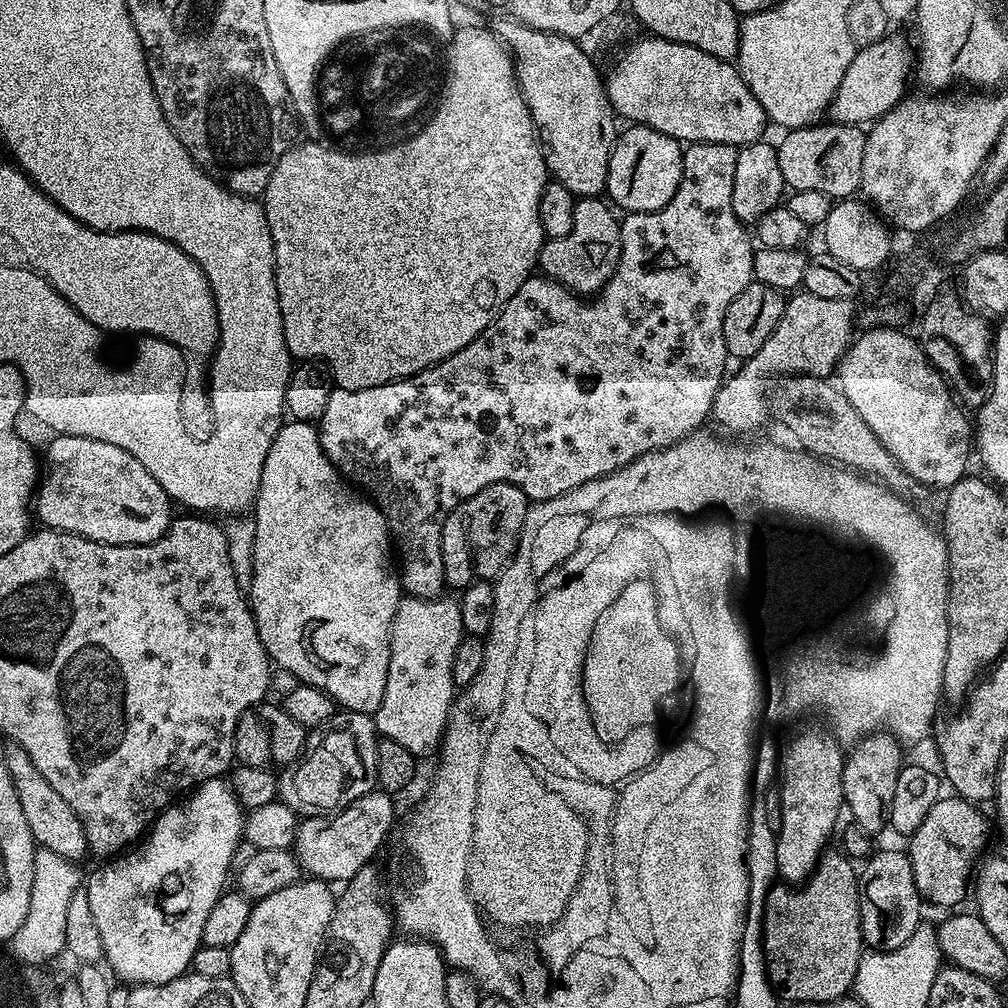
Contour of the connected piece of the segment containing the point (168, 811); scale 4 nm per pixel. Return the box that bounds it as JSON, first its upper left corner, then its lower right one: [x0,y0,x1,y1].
[87,779,245,985]

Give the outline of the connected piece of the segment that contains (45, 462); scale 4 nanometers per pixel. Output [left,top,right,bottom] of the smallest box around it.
[34,434,174,544]

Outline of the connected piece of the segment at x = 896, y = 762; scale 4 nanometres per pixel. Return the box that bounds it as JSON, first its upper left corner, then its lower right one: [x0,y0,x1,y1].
[842,730,902,834]

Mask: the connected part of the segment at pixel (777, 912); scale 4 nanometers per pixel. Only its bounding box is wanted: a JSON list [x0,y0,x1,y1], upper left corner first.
[762,850,865,1006]

